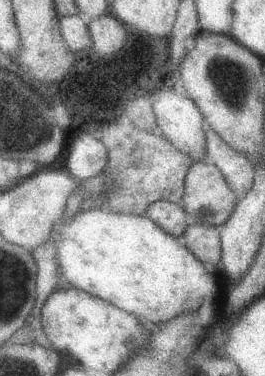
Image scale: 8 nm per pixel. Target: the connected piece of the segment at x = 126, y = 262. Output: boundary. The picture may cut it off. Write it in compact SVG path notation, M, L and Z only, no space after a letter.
M98 209L78 213L72 219L60 219L56 223L56 231L52 235L56 245L56 263L60 263L66 281L70 281L76 289L88 291L104 301L118 305L120 309L138 315L150 327L166 325L182 315L188 315L202 307L204 301L218 297L220 283L216 277L210 277L206 271L208 265L198 259L190 247L184 245L182 239L170 235L162 225L154 219L136 217L136 215L114 215L114 211Z

